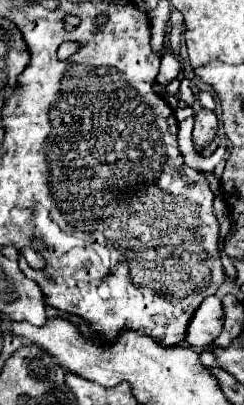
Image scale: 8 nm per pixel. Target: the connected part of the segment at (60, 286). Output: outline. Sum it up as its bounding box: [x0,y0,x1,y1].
[17,251,225,347]

